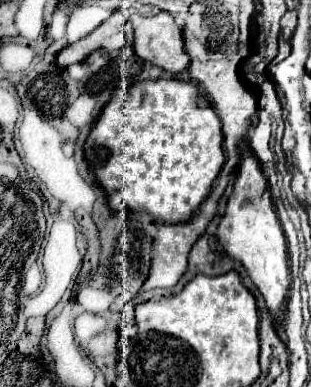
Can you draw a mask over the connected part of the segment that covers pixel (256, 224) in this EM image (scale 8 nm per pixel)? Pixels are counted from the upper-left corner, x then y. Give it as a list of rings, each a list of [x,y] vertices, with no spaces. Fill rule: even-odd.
[[[242,147],[242,159],[238,165],[238,175],[234,181],[234,191],[228,199],[226,213],[218,225],[218,241],[222,249],[236,261],[240,261],[252,279],[252,283],[260,289],[270,315],[276,323],[284,319],[288,287],[290,287],[290,267],[288,267],[288,253],[286,253],[286,237],[282,233],[266,175],[262,177],[260,161],[252,155],[248,147]]]

